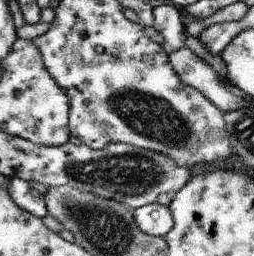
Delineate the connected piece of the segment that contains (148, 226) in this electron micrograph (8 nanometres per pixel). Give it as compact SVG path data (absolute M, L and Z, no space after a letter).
M144 205L132 210L135 223L146 234L164 237L173 227L173 218L169 207L164 205Z

